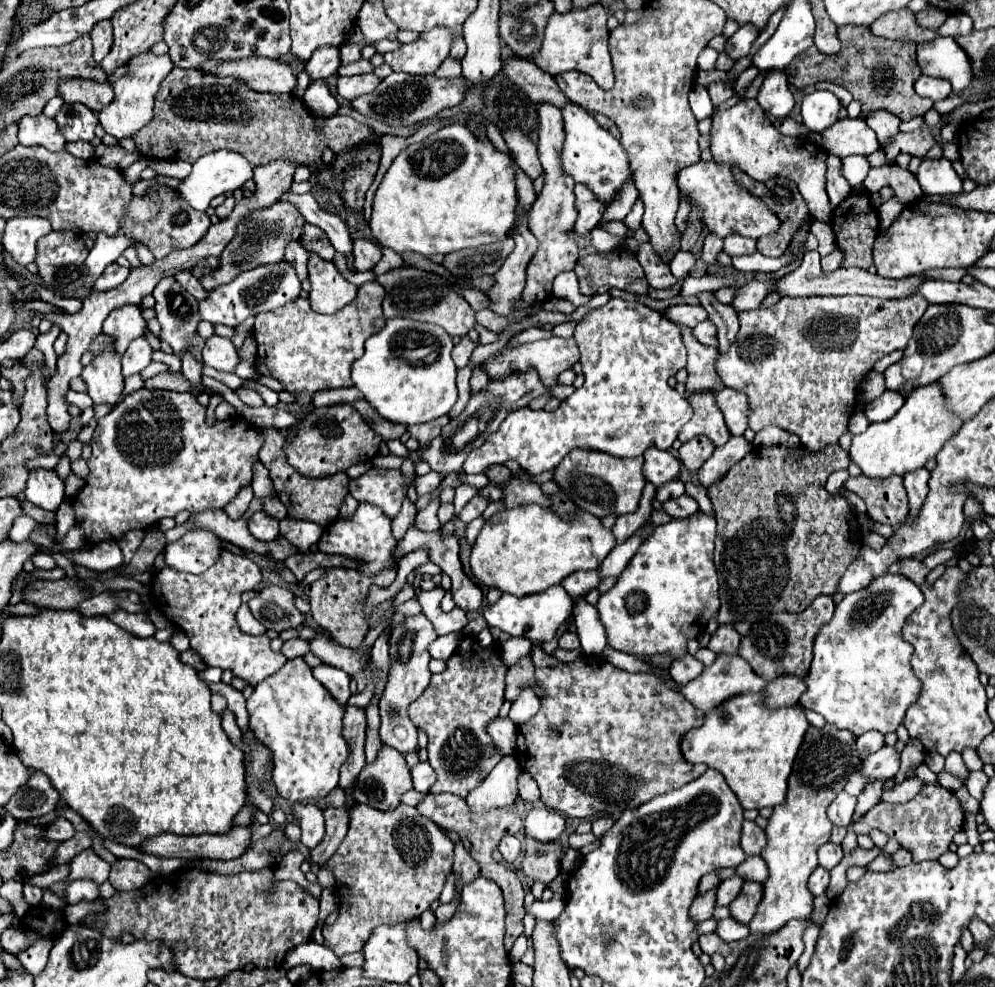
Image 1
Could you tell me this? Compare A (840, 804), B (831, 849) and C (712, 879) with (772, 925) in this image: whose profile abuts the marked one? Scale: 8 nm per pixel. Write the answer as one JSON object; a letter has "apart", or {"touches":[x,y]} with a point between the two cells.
{"A":{"touches":[829,806]},"B":{"touches":[817,852]},"C":"apart"}

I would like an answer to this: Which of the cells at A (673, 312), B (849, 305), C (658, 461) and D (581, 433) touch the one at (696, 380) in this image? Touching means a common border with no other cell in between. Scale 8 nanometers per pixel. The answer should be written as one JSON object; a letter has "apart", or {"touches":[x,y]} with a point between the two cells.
{"A":{"touches":[686,326]},"B":{"touches":[717,372]},"C":"apart","D":{"touches":[684,344]}}

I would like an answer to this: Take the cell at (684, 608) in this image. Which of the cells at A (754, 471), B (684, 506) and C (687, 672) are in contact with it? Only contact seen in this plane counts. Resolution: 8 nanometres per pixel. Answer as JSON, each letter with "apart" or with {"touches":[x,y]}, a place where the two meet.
{"A":{"touches":[715,566]},"B":{"touches":[685,517]},"C":{"touches":[681,658]}}

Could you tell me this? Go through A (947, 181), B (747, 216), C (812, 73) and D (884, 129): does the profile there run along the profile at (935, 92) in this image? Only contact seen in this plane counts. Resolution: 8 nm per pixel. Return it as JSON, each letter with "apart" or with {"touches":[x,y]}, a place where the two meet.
{"A":"apart","B":"apart","C":{"touches":[918,93]},"D":"apart"}

